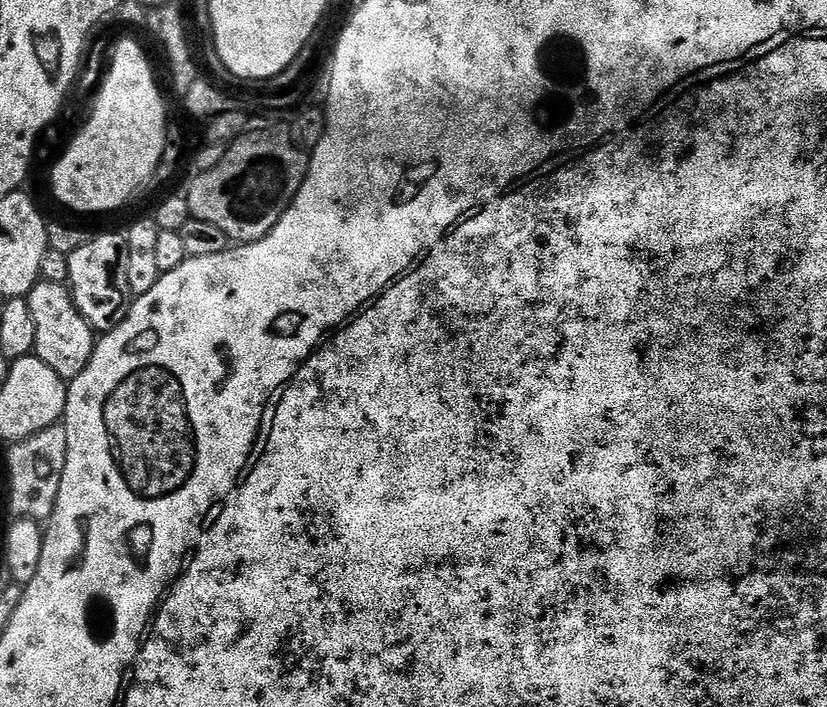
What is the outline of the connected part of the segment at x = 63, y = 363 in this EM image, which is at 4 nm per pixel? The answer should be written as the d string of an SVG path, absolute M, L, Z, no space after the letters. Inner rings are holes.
M47 278L41 279L32 287L26 299L30 314L34 318L34 355L46 362L46 366L50 366L54 374L58 374L66 382L71 382L78 378L78 374L82 374L82 370L86 370L92 351L98 343L98 336L76 309L71 291L63 283L60 284Z

